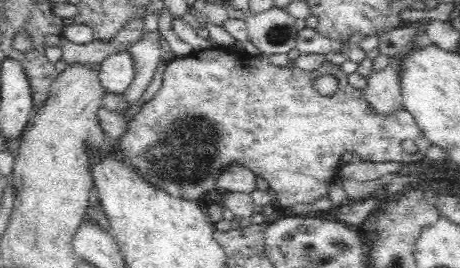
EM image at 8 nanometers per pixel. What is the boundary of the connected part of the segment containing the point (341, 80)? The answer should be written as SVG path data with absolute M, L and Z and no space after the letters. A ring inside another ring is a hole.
M211 48L203 51L193 51L188 56L181 56L167 63L164 66L162 74L161 89L157 94L142 104L133 116L133 121L126 122L126 128L123 134L117 138L114 145L114 152L128 170L136 174L141 180L148 182L153 188L166 192L173 198L188 200L189 202L201 202L201 196L206 196L204 200L209 200L214 193L218 192L218 180L221 173L229 166L237 165L248 168L256 177L267 180L270 186L269 191L277 195L277 200L281 202L283 208L289 208L299 203L313 203L315 200L327 197L329 185L336 178L338 166L342 162L341 156L344 152L351 151L356 159L369 162L401 162L403 165L415 163L425 157L427 147L431 145L421 129L417 126L414 118L405 110L399 110L397 114L391 114L390 117L383 117L375 114L364 96L364 90L358 90L348 82L348 75L339 69L339 66L333 66L325 62L323 66L311 71L303 72L300 68L280 67L269 62L265 55L254 53L251 50L235 51L235 49ZM330 76L337 80L337 90L331 96L322 96L316 88L315 80Z

